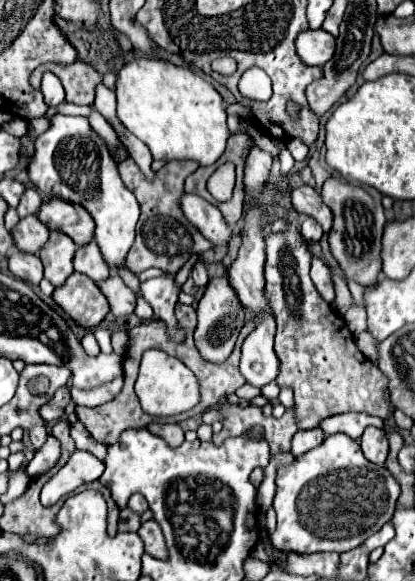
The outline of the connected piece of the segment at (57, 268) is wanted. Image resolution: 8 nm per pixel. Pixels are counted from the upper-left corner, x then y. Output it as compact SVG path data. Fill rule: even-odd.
M51 231L49 241L39 251L39 257L45 267L45 279L53 287L63 285L67 281L67 277L73 273L75 249L77 249L77 245L65 233Z

